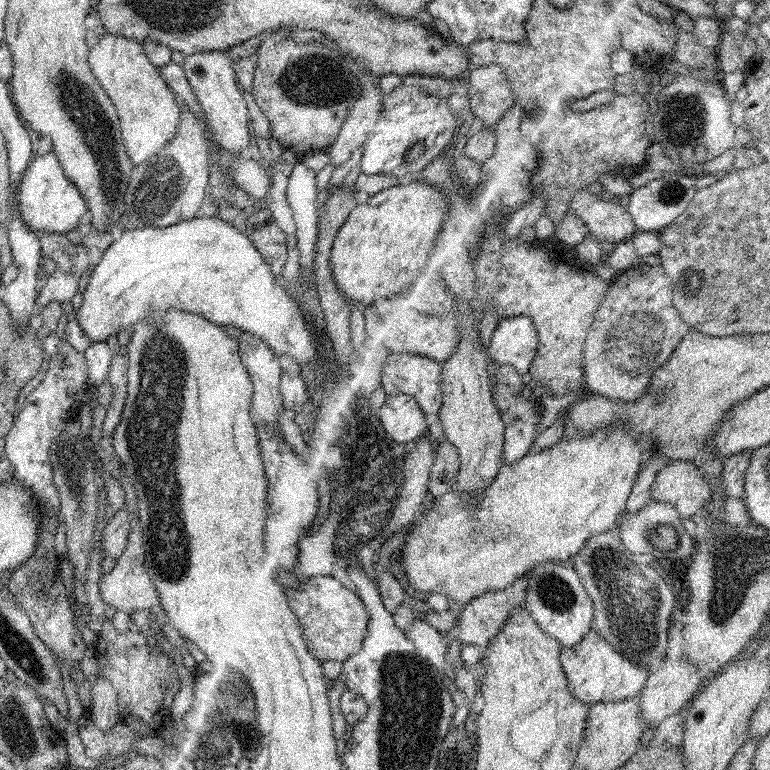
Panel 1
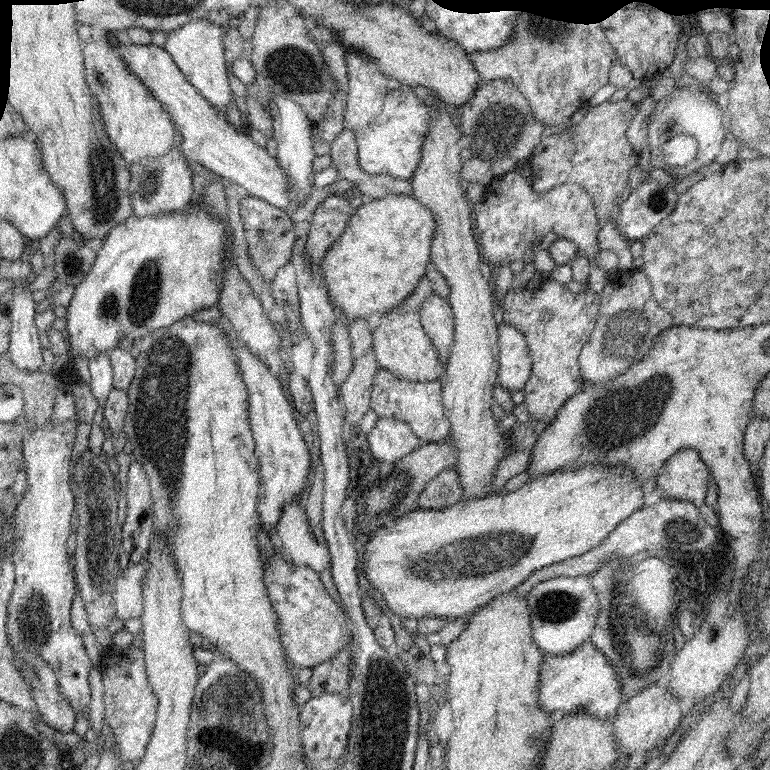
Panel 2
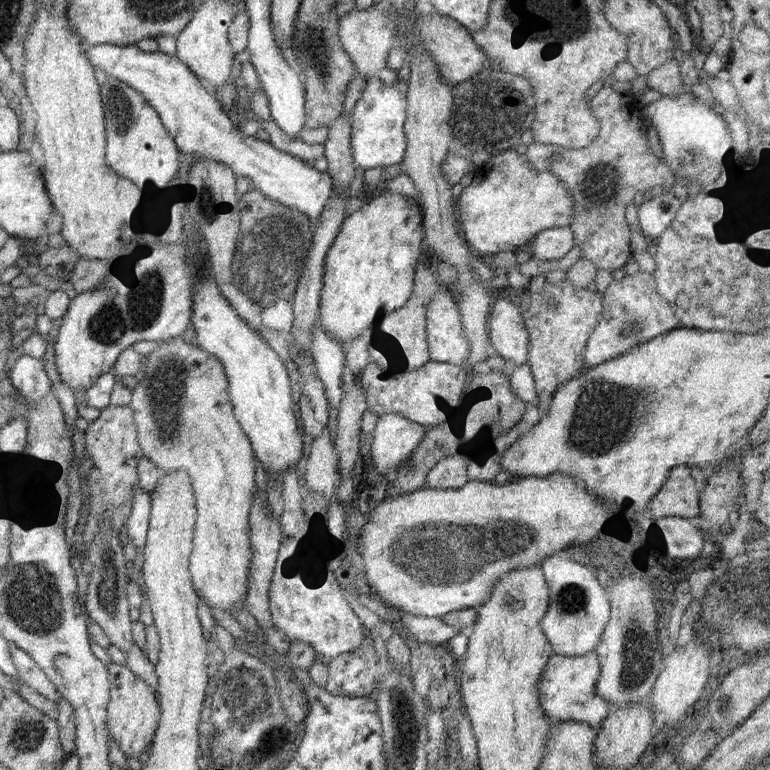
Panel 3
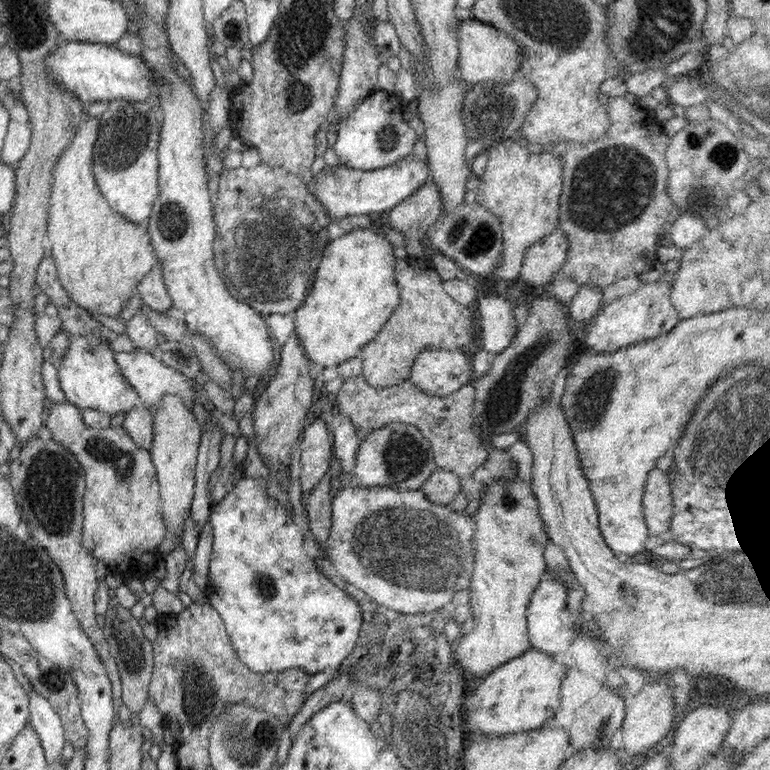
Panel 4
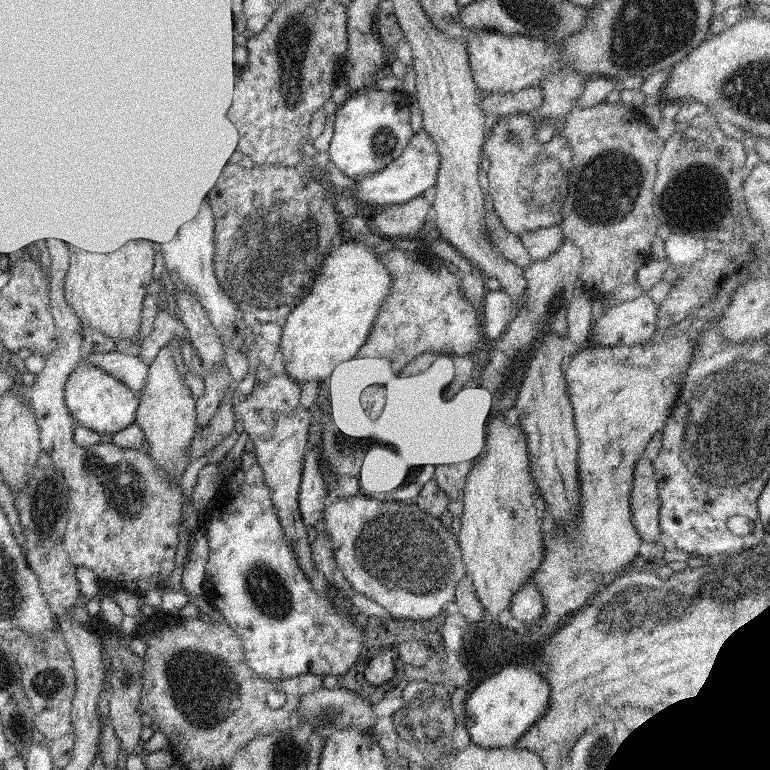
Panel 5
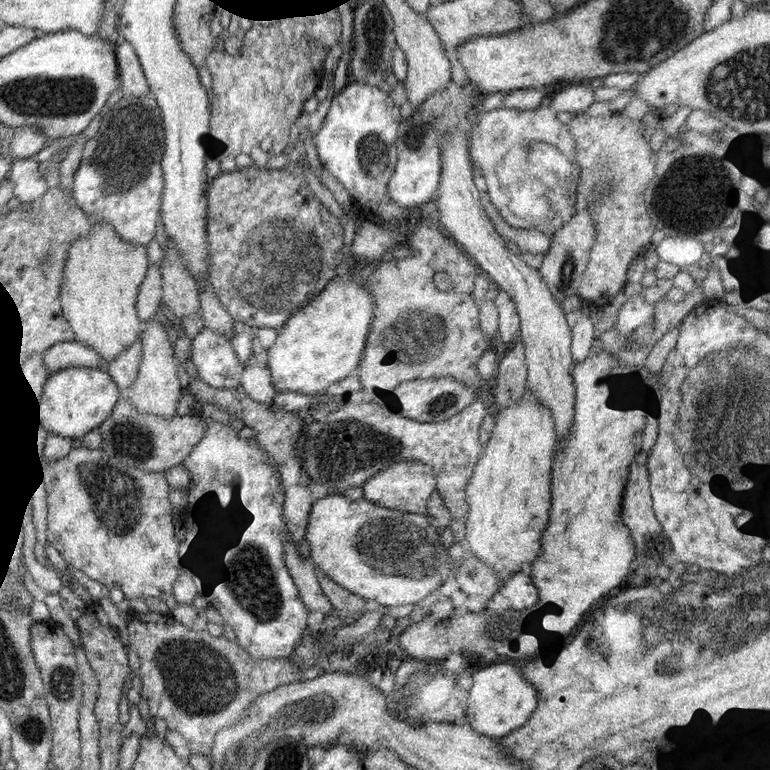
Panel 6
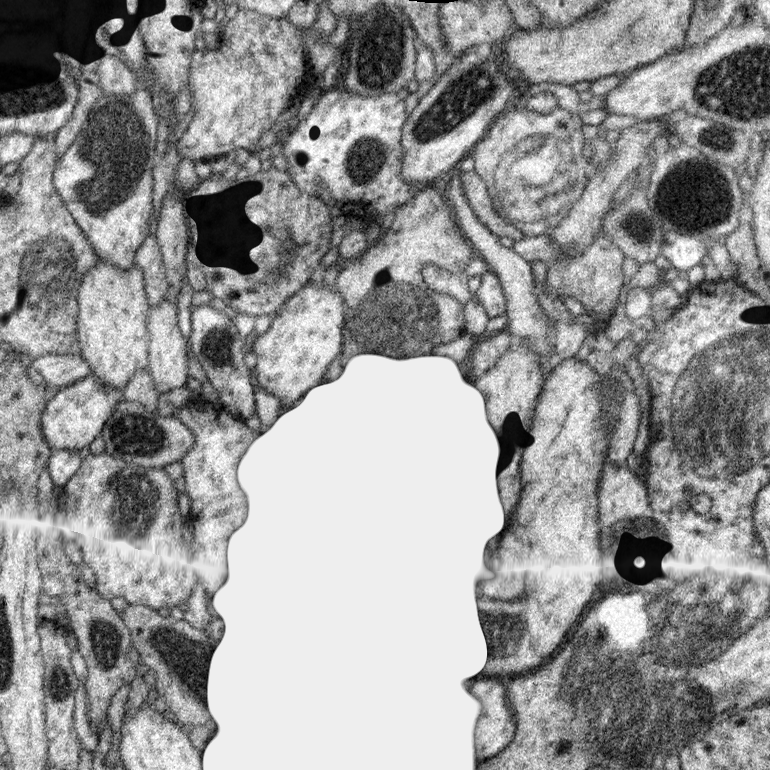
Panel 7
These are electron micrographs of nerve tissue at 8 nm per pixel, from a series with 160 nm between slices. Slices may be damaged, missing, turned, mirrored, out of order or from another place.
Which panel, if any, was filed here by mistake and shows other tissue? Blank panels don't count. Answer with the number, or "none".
none

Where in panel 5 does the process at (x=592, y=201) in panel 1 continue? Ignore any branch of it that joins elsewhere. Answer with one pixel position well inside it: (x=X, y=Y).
(x=529, y=180)

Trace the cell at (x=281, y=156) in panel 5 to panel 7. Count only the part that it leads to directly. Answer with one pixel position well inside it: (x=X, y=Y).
(x=238, y=93)

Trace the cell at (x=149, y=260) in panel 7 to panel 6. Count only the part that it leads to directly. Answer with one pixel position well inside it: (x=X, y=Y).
(x=149, y=301)

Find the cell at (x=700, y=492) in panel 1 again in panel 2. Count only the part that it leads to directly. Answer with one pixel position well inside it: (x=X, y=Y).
(x=685, y=476)

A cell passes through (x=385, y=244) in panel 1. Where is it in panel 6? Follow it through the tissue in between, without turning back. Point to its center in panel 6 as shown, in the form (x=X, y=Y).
(x=320, y=345)

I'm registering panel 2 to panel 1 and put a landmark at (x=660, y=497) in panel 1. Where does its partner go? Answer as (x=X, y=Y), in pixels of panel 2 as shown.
(x=678, y=485)

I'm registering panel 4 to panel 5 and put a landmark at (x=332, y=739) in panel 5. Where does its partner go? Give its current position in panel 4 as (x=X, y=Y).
(x=314, y=733)

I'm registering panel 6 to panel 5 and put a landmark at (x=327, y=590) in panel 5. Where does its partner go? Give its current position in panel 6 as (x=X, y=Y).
(x=321, y=583)

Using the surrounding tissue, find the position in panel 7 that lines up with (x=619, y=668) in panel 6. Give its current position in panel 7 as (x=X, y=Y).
(x=618, y=659)

